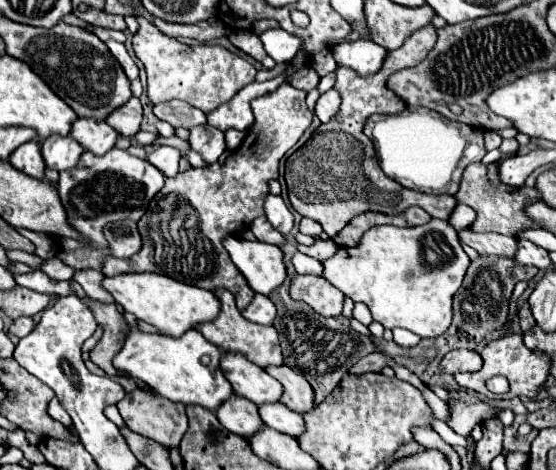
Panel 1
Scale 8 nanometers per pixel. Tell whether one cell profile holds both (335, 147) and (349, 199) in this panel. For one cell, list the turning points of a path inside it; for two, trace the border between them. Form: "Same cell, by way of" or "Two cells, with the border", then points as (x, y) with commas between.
Same cell, by way of (349, 173)

